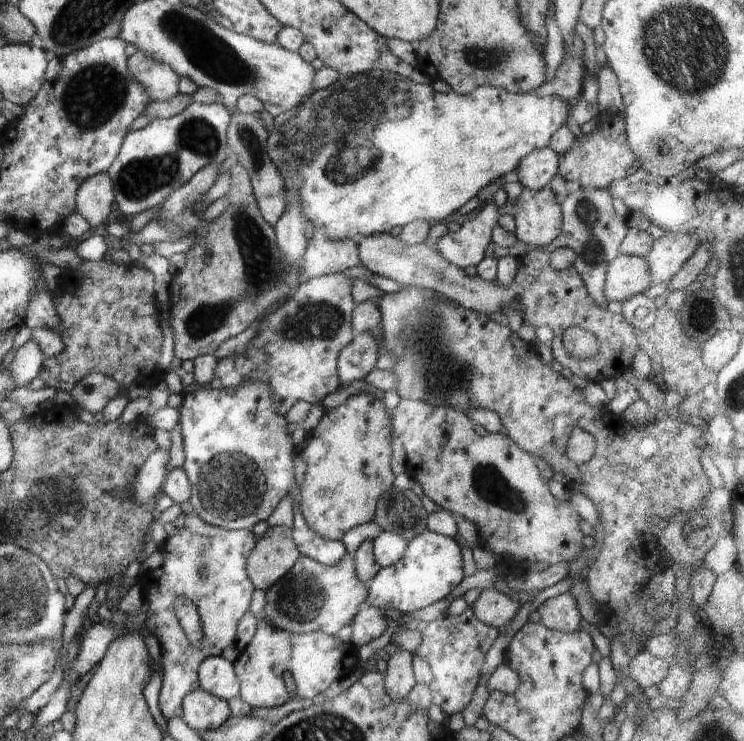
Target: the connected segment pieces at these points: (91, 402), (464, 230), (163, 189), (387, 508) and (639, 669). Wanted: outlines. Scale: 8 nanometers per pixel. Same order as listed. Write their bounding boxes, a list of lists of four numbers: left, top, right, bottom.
[[68,372,123,413],[435,199,499,269],[107,102,230,220],[373,485,427,542],[628,650,669,689]]

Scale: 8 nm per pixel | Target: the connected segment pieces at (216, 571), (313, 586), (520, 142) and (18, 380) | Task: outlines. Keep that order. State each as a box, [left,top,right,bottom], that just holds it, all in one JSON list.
[[138,515,255,721],[260,553,368,637],[267,73,572,243],[8,340,46,388]]

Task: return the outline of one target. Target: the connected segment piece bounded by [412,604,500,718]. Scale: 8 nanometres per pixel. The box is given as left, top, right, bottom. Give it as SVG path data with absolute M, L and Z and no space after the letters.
M473 604L466 606L460 616L445 615L442 620L429 623L422 631L422 640L412 655L428 662L433 674L433 682L429 685L433 703L440 706L449 718L462 713L472 700L475 688L482 678L480 668L484 656L496 642L500 630L480 622L474 614Z

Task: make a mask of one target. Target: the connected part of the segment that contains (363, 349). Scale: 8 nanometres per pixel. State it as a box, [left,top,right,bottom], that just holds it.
[336,330,377,384]

